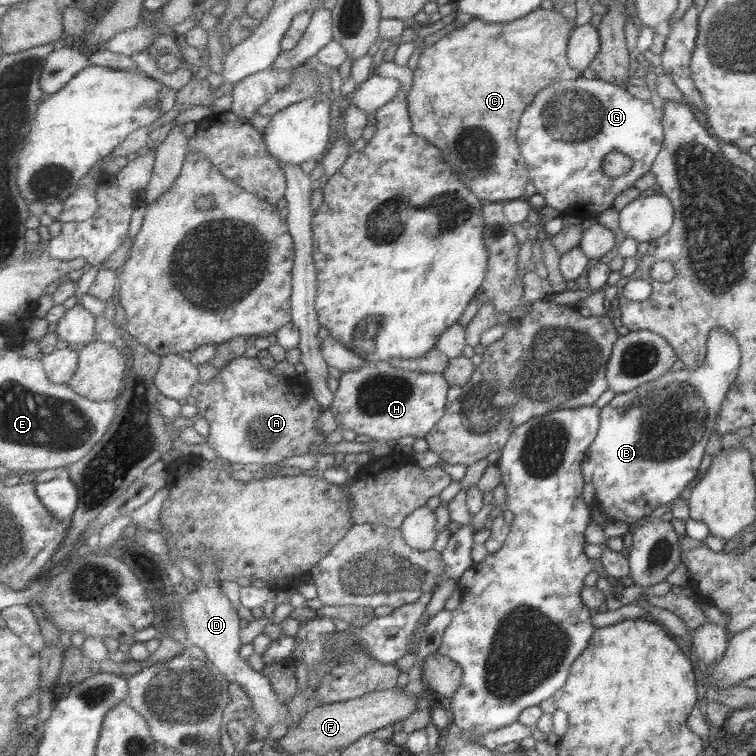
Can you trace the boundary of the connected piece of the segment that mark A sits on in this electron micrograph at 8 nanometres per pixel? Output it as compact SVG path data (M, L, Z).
M241 356L233 360L208 384L199 381L194 386L193 396L198 400L198 408L211 424L209 445L219 457L236 464L255 464L260 466L278 465L292 456L314 453L337 455L333 445L326 443L326 436L318 430L318 419L324 410L311 388L310 382L302 382L295 377L272 374L270 368L262 366L258 357Z

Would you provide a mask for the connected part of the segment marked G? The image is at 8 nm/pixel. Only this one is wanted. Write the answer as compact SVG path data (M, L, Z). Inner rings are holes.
M582 76L560 80L538 92L522 116L519 130L518 140L537 193L562 215L583 221L612 208L620 192L651 170L664 146L663 122L650 101L639 100L616 84ZM608 152L622 152L632 158L630 171L618 178L606 178L602 160Z

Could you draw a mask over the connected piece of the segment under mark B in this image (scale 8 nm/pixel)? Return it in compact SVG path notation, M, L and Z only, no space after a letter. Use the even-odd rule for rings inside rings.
M716 328L707 341L707 355L696 370L668 370L660 378L650 380L630 392L615 394L601 408L601 421L597 438L588 451L583 473L585 483L592 482L596 490L596 503L600 504L610 522L625 524L640 521L662 505L670 505L681 496L688 484L697 476L704 458L706 445L712 436L722 401L737 380L742 362L738 340L730 332Z

